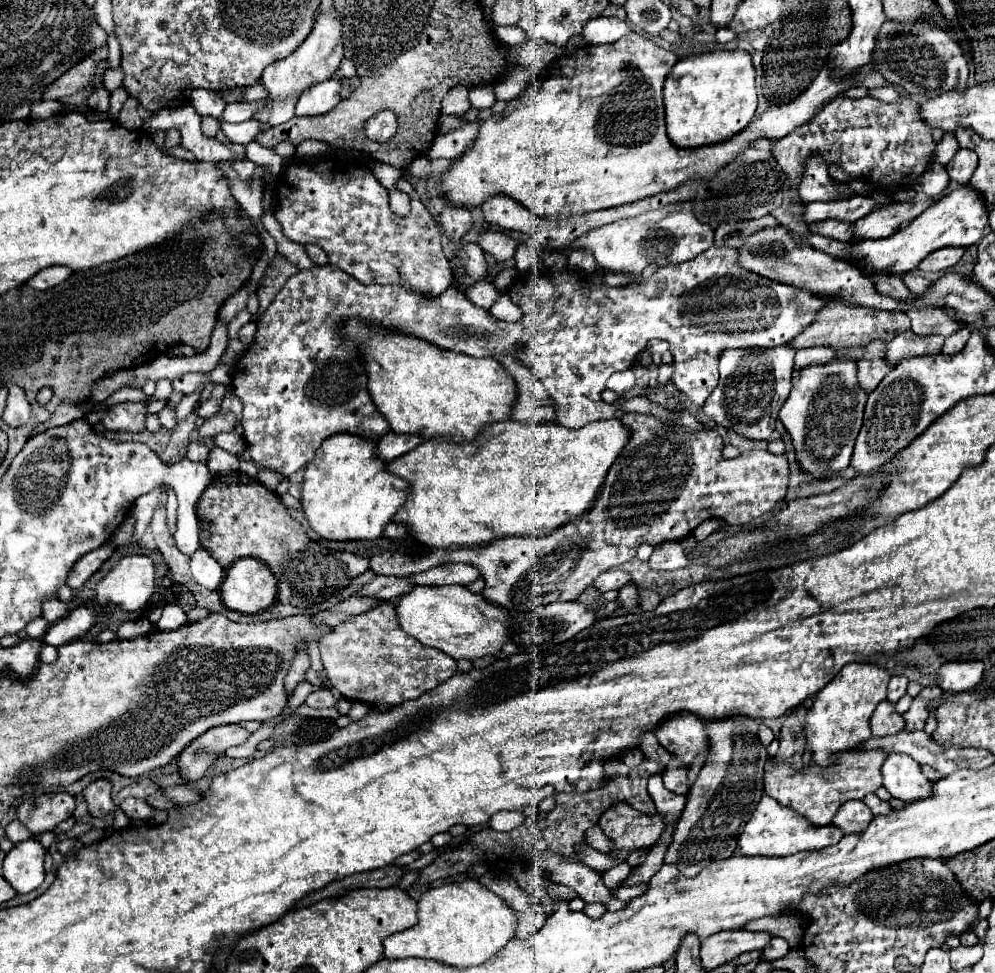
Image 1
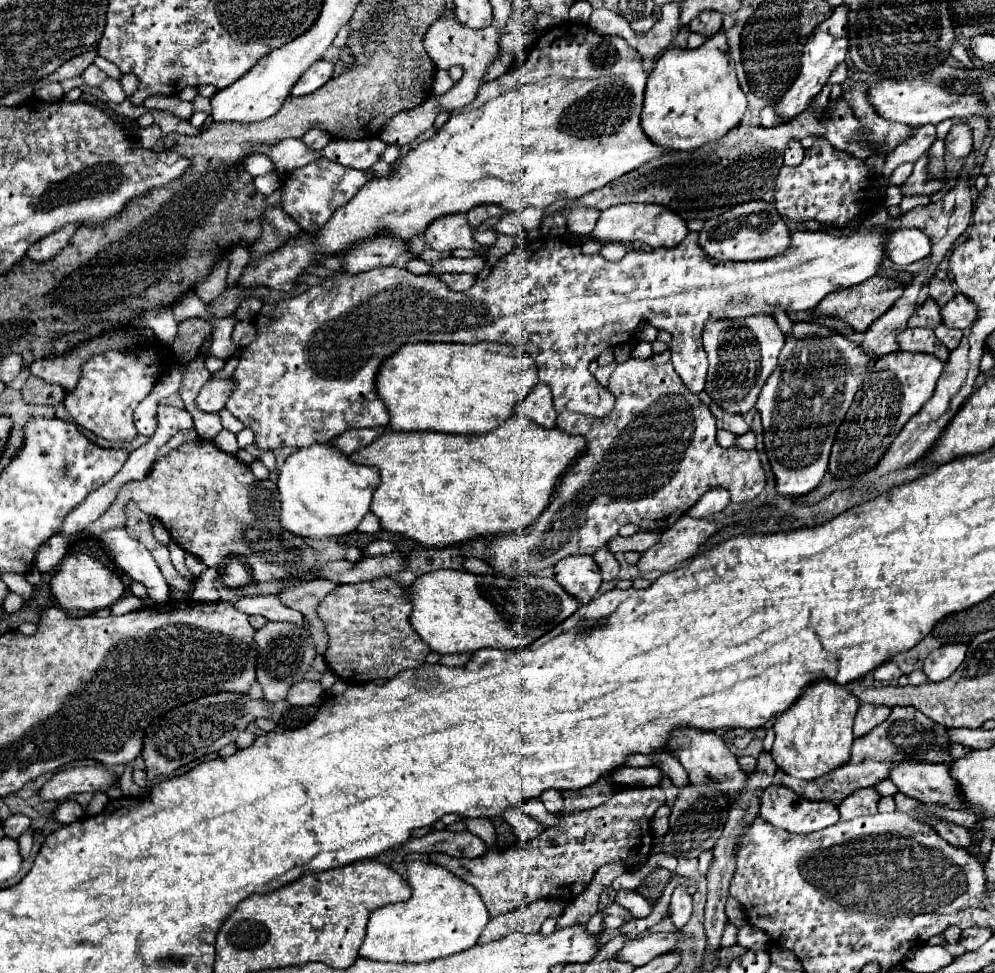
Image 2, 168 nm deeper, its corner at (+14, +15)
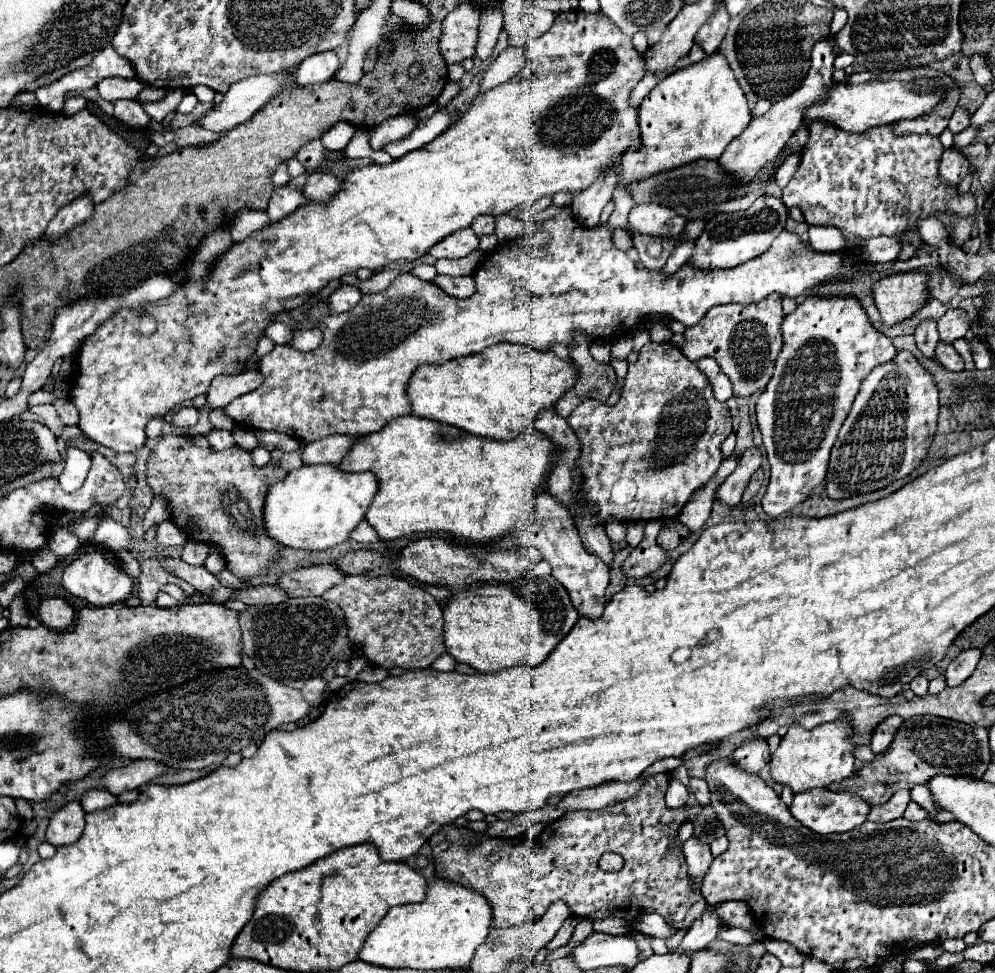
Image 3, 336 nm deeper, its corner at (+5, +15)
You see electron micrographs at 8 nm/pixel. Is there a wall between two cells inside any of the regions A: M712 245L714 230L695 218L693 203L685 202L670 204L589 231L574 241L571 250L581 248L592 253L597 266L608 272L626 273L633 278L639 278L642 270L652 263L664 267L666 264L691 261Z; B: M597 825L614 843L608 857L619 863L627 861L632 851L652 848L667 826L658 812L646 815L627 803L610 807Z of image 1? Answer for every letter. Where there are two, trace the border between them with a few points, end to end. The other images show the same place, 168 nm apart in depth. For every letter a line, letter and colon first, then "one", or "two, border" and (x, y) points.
A: one
B: one

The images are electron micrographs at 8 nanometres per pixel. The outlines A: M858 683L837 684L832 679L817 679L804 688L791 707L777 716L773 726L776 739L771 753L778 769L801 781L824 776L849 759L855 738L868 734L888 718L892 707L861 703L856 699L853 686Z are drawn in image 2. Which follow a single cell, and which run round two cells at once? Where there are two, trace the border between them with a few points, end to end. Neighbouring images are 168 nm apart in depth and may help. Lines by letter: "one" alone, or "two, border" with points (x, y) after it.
A: two, border (861, 703), (856, 710), (852, 725), (852, 732), (855, 737)

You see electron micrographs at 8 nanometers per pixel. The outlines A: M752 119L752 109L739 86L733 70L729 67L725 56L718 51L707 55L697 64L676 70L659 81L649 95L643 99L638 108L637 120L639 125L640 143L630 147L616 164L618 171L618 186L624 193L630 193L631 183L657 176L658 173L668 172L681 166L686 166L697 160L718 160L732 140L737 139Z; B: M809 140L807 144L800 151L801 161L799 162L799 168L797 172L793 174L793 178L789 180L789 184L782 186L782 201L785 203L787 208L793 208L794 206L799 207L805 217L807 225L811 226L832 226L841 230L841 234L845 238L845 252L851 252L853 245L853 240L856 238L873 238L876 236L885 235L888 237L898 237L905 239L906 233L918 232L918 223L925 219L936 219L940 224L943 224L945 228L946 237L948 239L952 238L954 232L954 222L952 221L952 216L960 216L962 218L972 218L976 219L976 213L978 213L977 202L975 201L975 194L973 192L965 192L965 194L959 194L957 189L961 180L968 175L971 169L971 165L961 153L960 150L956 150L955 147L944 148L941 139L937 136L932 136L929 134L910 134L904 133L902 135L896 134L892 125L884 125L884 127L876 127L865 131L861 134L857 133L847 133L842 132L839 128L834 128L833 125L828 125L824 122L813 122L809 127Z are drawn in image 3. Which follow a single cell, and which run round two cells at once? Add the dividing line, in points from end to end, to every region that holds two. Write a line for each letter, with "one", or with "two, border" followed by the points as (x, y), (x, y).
A: one
B: two, border (946, 149), (941, 154), (937, 165), (938, 176), (947, 183), (957, 185)

